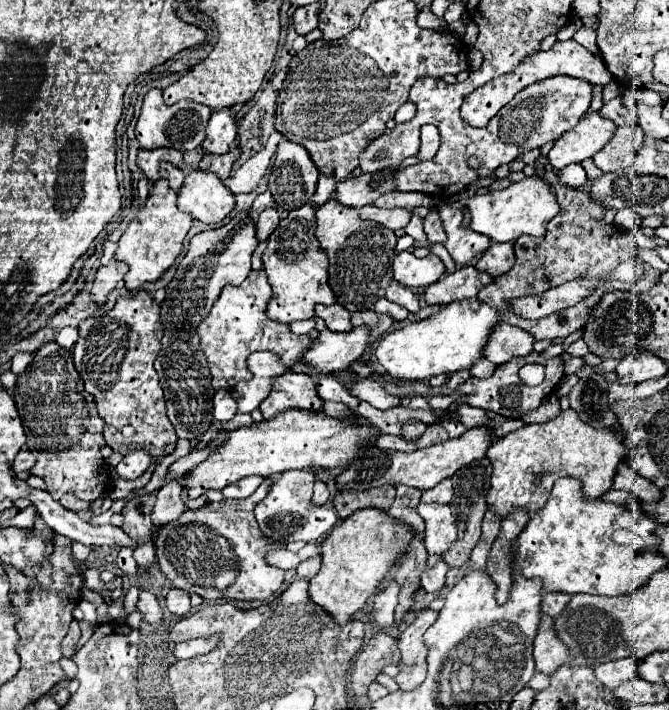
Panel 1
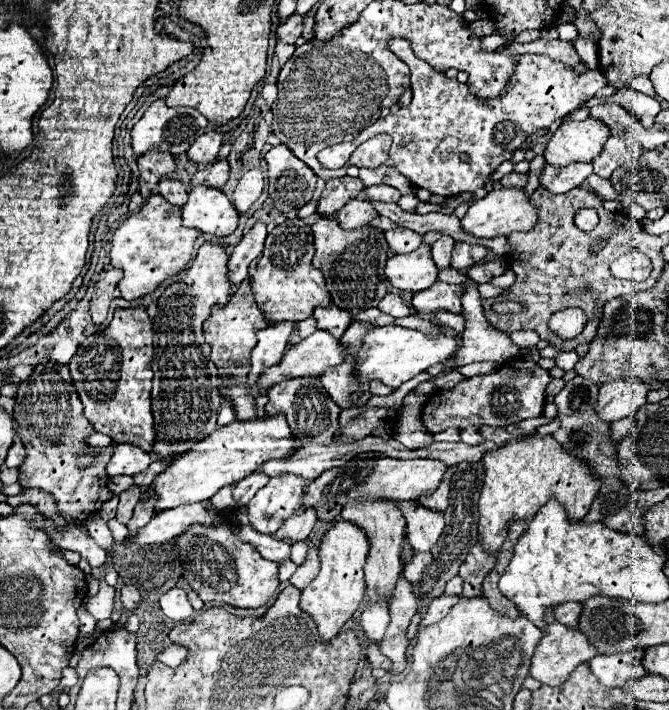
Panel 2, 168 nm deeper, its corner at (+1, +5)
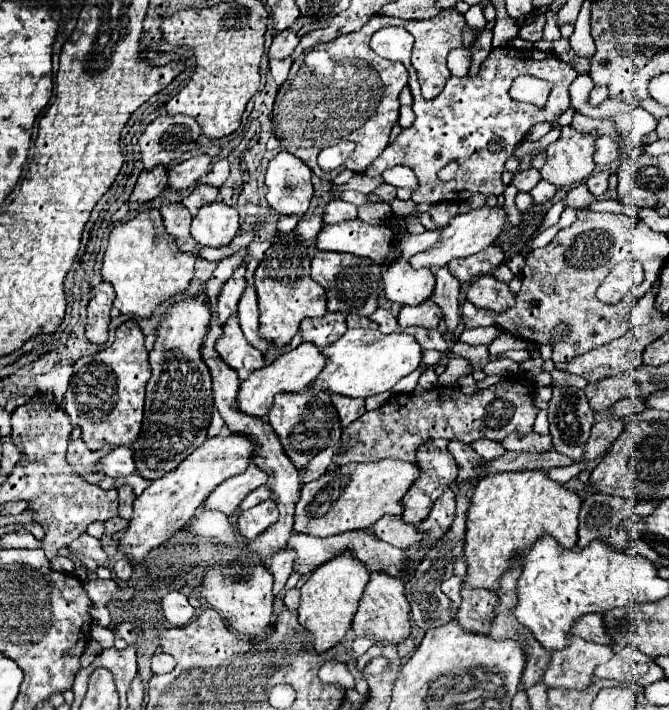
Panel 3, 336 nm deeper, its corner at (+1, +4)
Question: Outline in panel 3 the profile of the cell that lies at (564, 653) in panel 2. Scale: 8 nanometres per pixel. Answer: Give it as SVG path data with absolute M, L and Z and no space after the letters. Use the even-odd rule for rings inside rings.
M569 635L565 649L551 651L549 669L543 683L553 689L585 689L591 683L593 669L613 657L613 645L599 645Z

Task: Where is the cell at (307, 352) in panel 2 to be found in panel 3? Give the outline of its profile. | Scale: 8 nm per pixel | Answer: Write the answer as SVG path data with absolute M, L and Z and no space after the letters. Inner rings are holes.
M301 343L297 349L291 349L287 353L283 353L281 357L277 357L271 365L257 369L251 373L251 377L247 381L241 383L239 389L239 409L243 413L249 413L253 417L263 417L265 413L269 413L271 405L273 405L273 397L281 391L303 391L305 387L309 387L317 375L321 373L321 369L325 367L325 355L313 347L311 343Z

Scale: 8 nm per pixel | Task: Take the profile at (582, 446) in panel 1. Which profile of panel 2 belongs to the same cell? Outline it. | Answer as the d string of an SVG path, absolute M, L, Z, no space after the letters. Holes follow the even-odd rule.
M549 434L513 440L513 444L505 444L497 452L487 452L483 456L483 468L485 482L479 498L479 544L493 556L501 552L509 524L531 520L551 498L565 508L569 520L581 520L589 512L601 486L601 480L597 480L579 458L567 454Z

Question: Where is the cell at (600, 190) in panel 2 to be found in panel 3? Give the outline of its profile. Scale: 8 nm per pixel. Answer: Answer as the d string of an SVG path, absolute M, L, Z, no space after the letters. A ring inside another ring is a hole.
M580 183L570 190L564 199L565 207L587 207L593 201L596 199L589 193L586 183Z

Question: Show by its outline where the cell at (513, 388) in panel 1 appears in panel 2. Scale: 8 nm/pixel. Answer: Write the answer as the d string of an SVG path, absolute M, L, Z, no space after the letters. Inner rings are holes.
M509 362L491 374L475 376L459 382L453 390L437 390L429 396L421 420L429 432L443 432L447 428L465 430L467 426L509 426L527 418L537 418L543 414L545 386L551 376L547 370L539 368L535 362Z

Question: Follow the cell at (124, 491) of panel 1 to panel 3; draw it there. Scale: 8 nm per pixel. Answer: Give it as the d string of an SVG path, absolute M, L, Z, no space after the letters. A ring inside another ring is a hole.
M133 319L117 327L115 335L117 337L111 347L85 355L73 365L73 375L65 395L65 411L69 413L73 425L83 429L81 439L93 451L101 449L105 443L131 447L139 437L143 423L145 387L151 377L145 335Z

